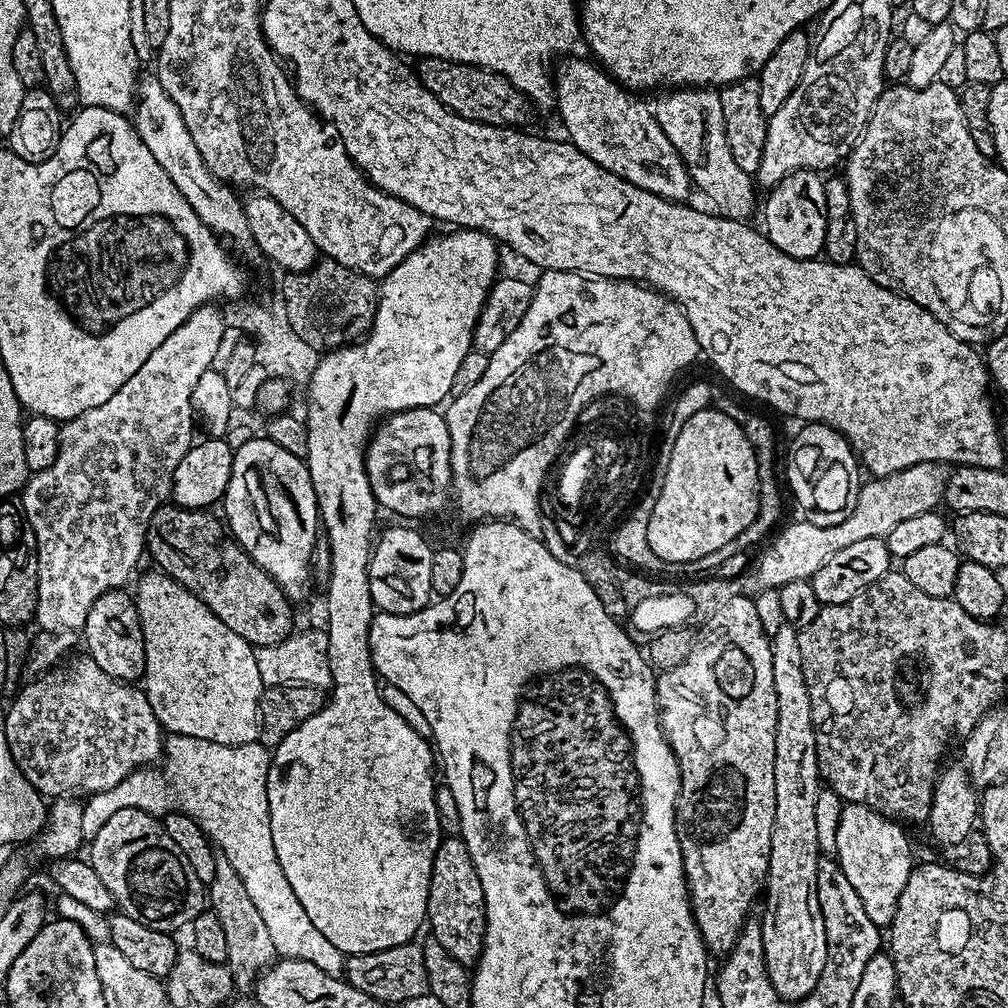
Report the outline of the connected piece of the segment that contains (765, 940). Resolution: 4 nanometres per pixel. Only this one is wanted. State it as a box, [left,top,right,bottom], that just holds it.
[759,624,828,1002]

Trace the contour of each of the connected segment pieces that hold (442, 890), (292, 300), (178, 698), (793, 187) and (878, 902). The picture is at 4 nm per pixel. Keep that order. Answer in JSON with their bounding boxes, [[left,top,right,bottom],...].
[[426,836,486,966],[282,258,380,354],[134,570,265,744],[762,170,826,260],[834,804,914,926]]

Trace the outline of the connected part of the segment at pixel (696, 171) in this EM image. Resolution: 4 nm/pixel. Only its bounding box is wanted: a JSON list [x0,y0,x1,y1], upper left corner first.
[654,86,757,221]

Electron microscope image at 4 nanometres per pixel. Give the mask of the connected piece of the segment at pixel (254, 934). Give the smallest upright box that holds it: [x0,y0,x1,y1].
[206,855,277,989]

